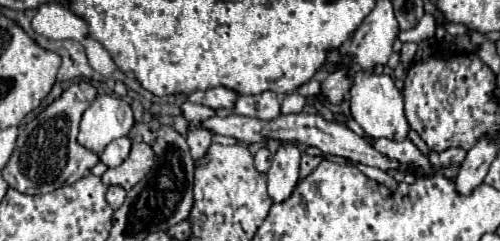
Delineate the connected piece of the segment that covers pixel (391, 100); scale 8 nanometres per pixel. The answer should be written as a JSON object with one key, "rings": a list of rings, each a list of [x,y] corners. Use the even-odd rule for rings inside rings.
{"rings":[[[357,70],[353,74],[353,84],[351,84],[349,96],[351,96],[351,116],[369,136],[393,138],[393,140],[407,138],[405,132],[409,130],[409,122],[403,114],[403,96],[395,88],[391,76],[375,74],[369,70]]]}

